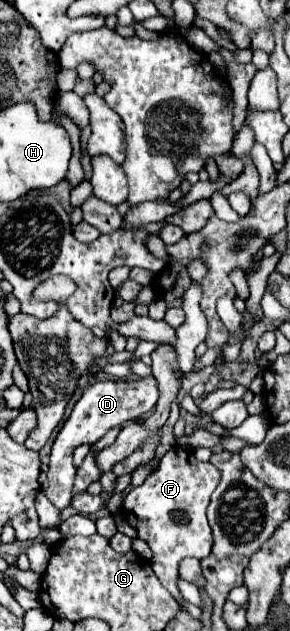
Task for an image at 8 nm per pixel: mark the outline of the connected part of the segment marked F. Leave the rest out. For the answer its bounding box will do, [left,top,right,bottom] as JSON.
[123,447,219,599]

